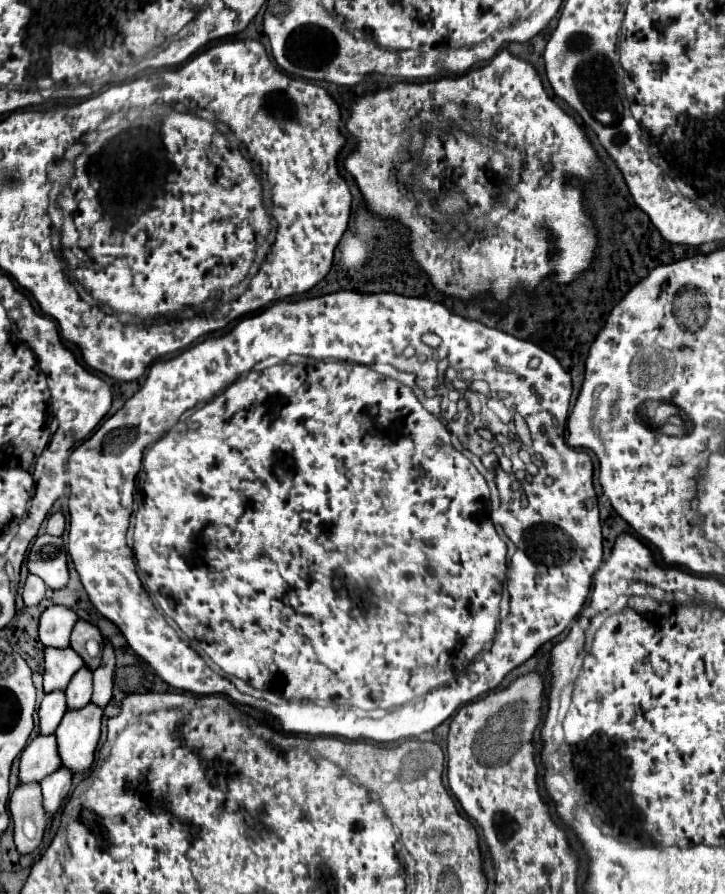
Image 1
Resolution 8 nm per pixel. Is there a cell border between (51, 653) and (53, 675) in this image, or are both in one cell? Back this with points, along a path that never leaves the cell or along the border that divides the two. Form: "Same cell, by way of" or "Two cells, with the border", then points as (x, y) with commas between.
Same cell, by way of (51, 664)

